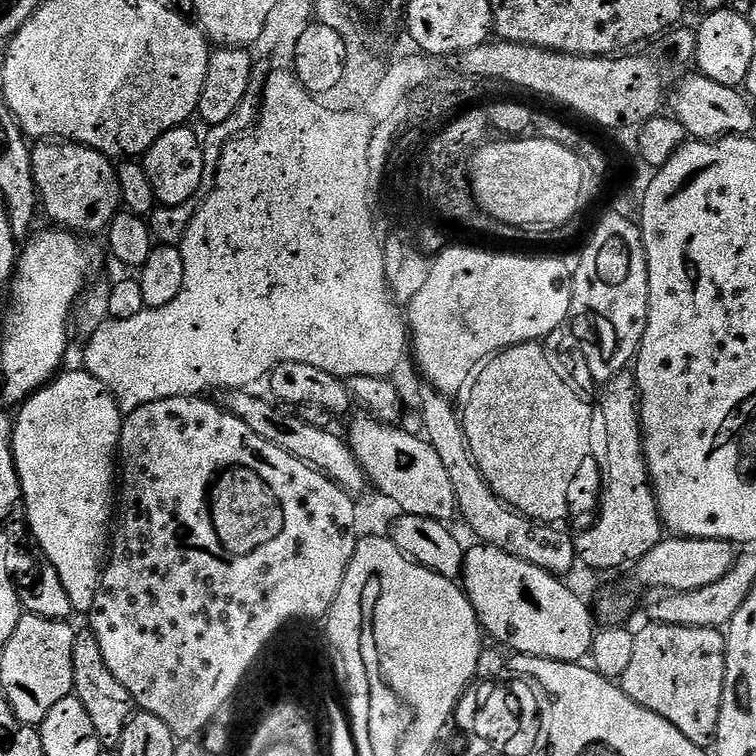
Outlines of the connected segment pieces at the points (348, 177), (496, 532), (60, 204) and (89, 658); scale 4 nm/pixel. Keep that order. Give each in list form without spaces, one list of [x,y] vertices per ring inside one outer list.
[[[273,70],[269,75],[269,80],[265,84],[264,96],[260,100],[259,116],[255,124],[248,129],[247,133],[235,138],[227,145],[221,152],[221,158],[216,163],[215,176],[207,189],[208,197],[193,211],[192,220],[188,224],[188,228],[184,232],[178,243],[180,253],[182,254],[182,262],[184,263],[184,273],[182,274],[182,290],[178,290],[178,298],[174,298],[174,302],[170,302],[166,306],[158,306],[157,308],[145,308],[143,312],[134,314],[134,318],[122,318],[121,320],[107,319],[96,330],[92,336],[87,337],[84,348],[84,364],[82,364],[83,371],[90,373],[94,378],[98,378],[98,382],[102,382],[115,396],[116,401],[120,404],[121,413],[127,414],[138,410],[144,404],[150,402],[158,402],[159,400],[169,400],[170,398],[178,398],[179,396],[199,396],[203,397],[205,394],[212,394],[208,392],[219,393],[221,390],[248,390],[256,384],[265,379],[268,373],[274,370],[274,366],[278,366],[282,362],[306,362],[306,366],[318,366],[318,370],[326,370],[330,374],[341,378],[350,376],[387,376],[393,375],[392,371],[399,366],[404,360],[404,352],[406,356],[406,349],[410,344],[410,332],[406,327],[405,317],[396,307],[397,301],[394,299],[393,293],[390,291],[390,281],[386,276],[386,262],[384,261],[384,245],[380,236],[373,236],[372,225],[369,220],[367,201],[365,200],[365,173],[368,170],[368,147],[372,133],[375,132],[376,126],[370,119],[370,114],[361,109],[354,109],[350,111],[333,112],[326,110],[324,106],[320,105],[317,97],[313,96],[311,92],[300,85],[300,79],[296,76],[295,71],[288,70],[288,72],[280,72],[280,70]]]
[[[424,386],[420,392],[420,420],[424,423],[422,435],[430,446],[434,446],[438,458],[442,458],[446,474],[450,474],[459,519],[468,523],[477,541],[498,546],[498,550],[506,550],[506,554],[514,554],[514,558],[522,558],[522,562],[530,562],[530,566],[538,566],[552,576],[567,577],[567,572],[578,564],[575,539],[571,535],[568,537],[560,526],[531,520],[494,494],[482,470],[474,462],[464,433],[464,421],[457,405],[455,408],[452,403],[449,397],[431,386]]]
[[[40,142],[32,148],[32,173],[36,183],[39,203],[42,212],[49,216],[53,225],[61,229],[77,234],[84,232],[103,233],[110,221],[121,211],[119,178],[113,161],[93,148],[87,148],[84,144],[71,142]]]
[[[90,630],[81,631],[74,642],[74,695],[86,706],[86,714],[90,714],[90,723],[94,725],[94,734],[98,734],[101,745],[105,749],[115,749],[122,738],[122,730],[126,730],[128,719],[134,715],[134,705],[130,690],[110,674],[110,666],[106,666],[106,658],[102,658],[102,650],[98,650],[98,642]]]

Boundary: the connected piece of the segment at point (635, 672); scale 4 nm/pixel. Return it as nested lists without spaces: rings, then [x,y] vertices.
[[[648,622],[644,629],[636,632],[632,661],[626,669],[626,674],[620,676],[618,683],[631,700],[638,702],[638,706],[666,718],[666,722],[682,730],[682,734],[686,734],[690,742],[708,750],[716,743],[718,714],[722,710],[722,690],[726,678],[725,654],[726,642],[721,629]]]

